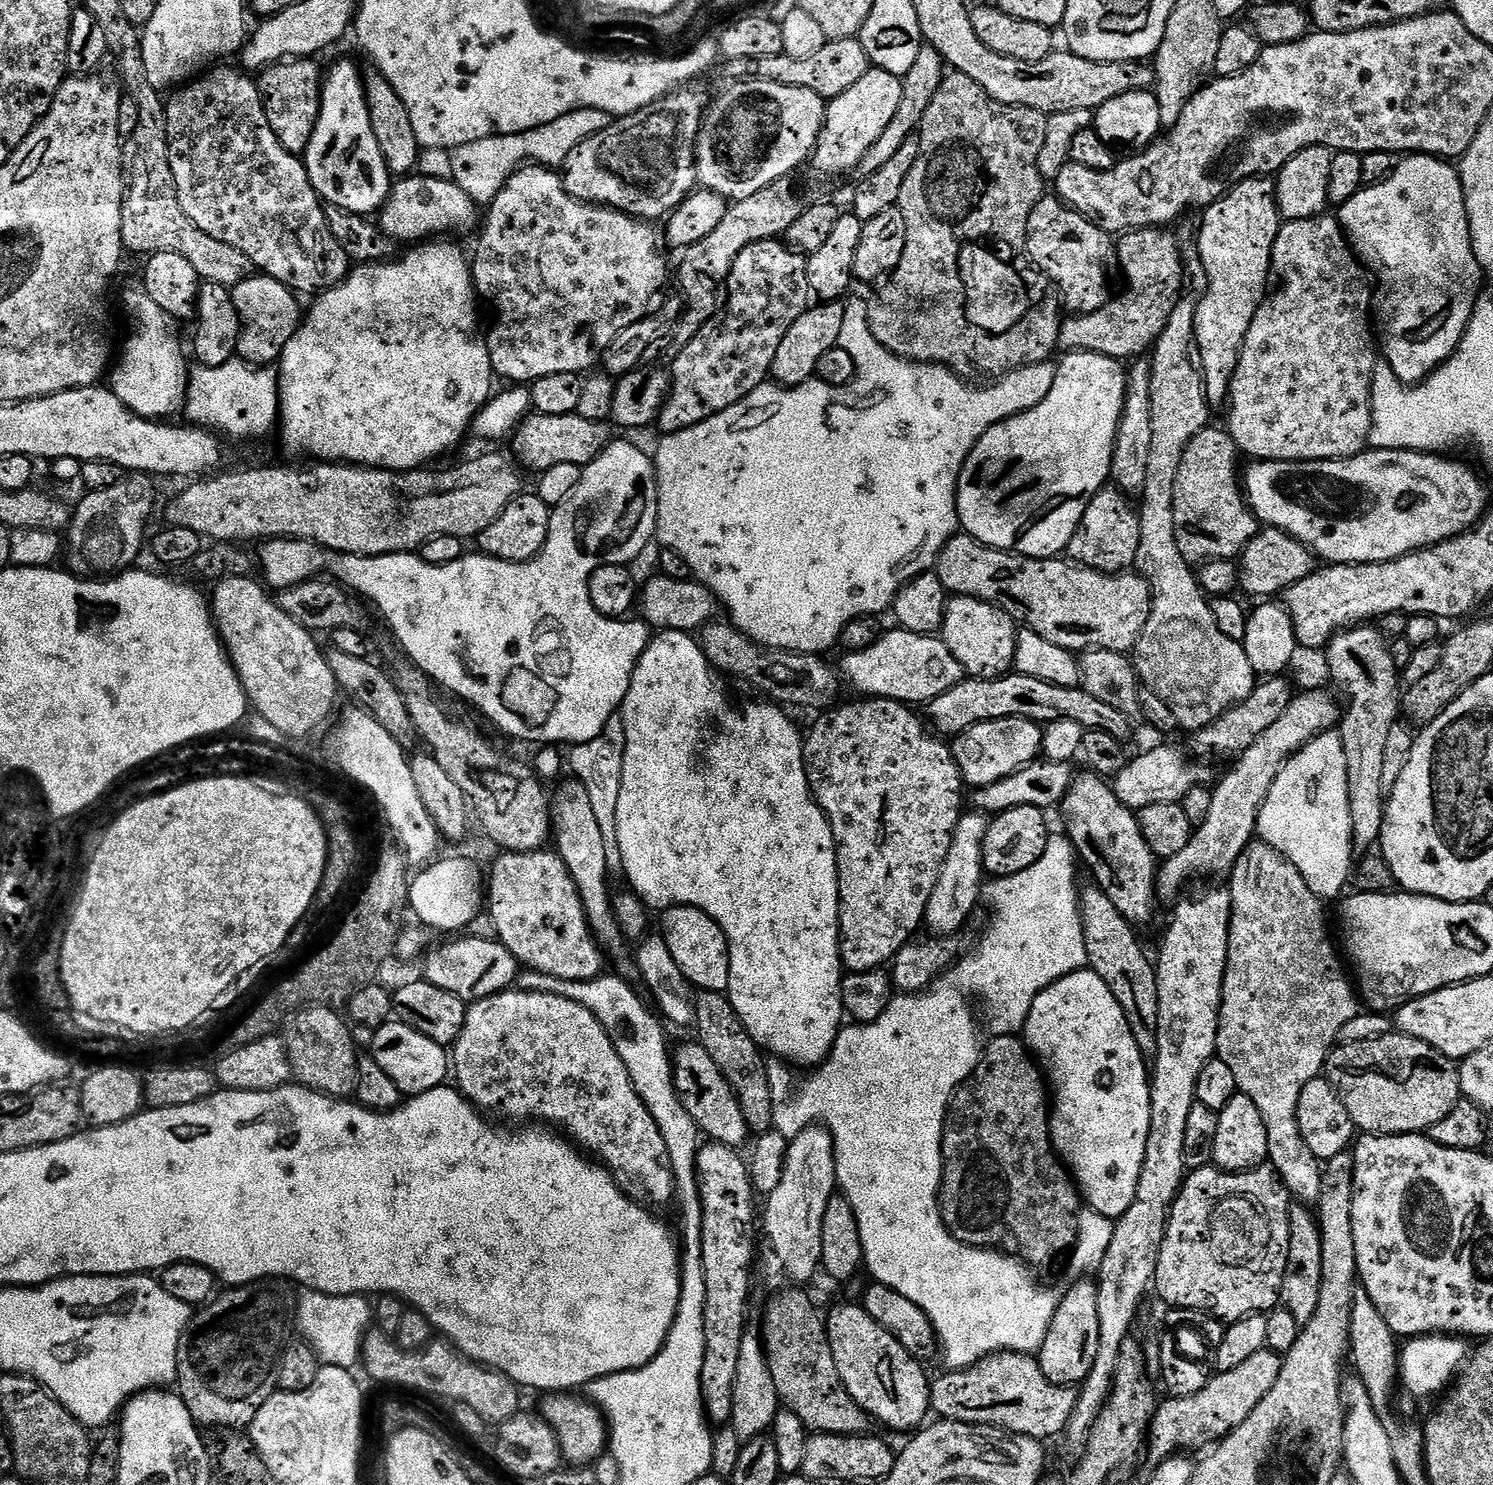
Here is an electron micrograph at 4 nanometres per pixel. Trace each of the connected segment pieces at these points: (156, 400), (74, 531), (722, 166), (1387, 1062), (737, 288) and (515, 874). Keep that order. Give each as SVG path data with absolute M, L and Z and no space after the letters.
M137 290L130 293L128 304L132 307L137 328L136 333L125 342L120 365L116 368L115 394L128 408L146 410L147 415L152 418L168 418L176 407L179 409L185 403L189 365L184 365L184 352L168 329L169 317L149 298L147 292Z
M132 474L110 490L84 494L66 529L67 571L81 578L111 578L129 571L140 556L140 547L146 544L144 531L156 504L156 484L147 474Z
M744 78L728 88L716 101L707 105L700 133L696 139L696 178L701 189L718 194L722 199L735 202L758 194L771 184L781 183L788 175L807 161L816 151L816 143L824 125L826 101L823 96L776 80Z
M1395 1030L1366 1042L1337 1043L1324 1063L1323 1075L1342 1098L1357 1129L1374 1136L1427 1133L1462 1099L1457 1061Z
M776 238L746 246L728 276L722 307L710 317L706 326L702 326L702 330L698 330L690 346L671 361L670 391L658 417L659 431L667 434L698 426L698 422L706 422L706 418L730 410L730 406L742 402L746 394L765 383L770 376L774 354L778 352L778 342L782 342L786 330L794 326L809 304L808 262L801 253L793 252L787 243Z
M501 851L499 855L492 864L492 877L486 880L486 916L495 939L533 972L563 980L593 980L601 975L605 971L601 945L588 926L584 903L559 852Z

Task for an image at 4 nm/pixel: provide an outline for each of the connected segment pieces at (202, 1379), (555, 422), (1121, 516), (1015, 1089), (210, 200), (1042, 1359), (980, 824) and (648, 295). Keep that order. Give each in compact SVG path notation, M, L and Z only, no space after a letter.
M275 1278L255 1280L253 1284L232 1286L224 1291L228 1292L222 1293L223 1291L221 1291L219 1295L209 1300L207 1304L203 1305L193 1315L192 1323L186 1326L186 1330L182 1330L182 1338L178 1338L178 1362L176 1363L175 1387L178 1389L179 1396L186 1402L186 1410L190 1410L190 1414L197 1425L203 1426L205 1429L208 1427L208 1430L244 1430L251 1426L258 1414L258 1410L262 1410L265 1402L278 1391L276 1379L278 1378L278 1370L280 1369L280 1355L284 1353L284 1349L289 1343L290 1337L288 1337L288 1331L293 1331L294 1328L298 1296L291 1283Z
M573 413L561 416L529 414L516 425L511 433L512 449L510 452L521 469L529 468L533 474L550 470L550 466L558 466L562 462L586 466L594 458L603 454L604 449L613 439L613 429L611 427L608 429L608 426L604 422L587 421L586 418Z
M1105 486L1088 503L1086 514L1074 530L1066 549L1067 555L1075 563L1093 568L1096 572L1118 573L1131 569L1138 558L1138 538L1140 537L1140 513L1127 495L1115 486Z
M993 1035L991 1039L989 1044L987 1041L983 1045L980 1061L970 1074L970 1078L953 1094L952 1102L948 1106L948 1115L944 1117L944 1137L942 1138L944 1173L940 1179L940 1217L948 1227L948 1233L958 1242L970 1244L973 1248L991 1248L1003 1252L1006 1256L1015 1256L1017 1260L1027 1264L1032 1270L1048 1268L1064 1251L1065 1255L1076 1243L1078 1222L1082 1211L1082 1197L1080 1189L1076 1187L1076 1181L1072 1179L1072 1173L1068 1171L1064 1161L1056 1155L1056 1149L1052 1146L1050 1092L1037 1061L1019 1035Z
M224 66L213 67L211 70L205 71L199 78L177 87L167 97L164 106L166 110L168 149L170 150L170 170L174 174L174 186L178 194L178 206L182 206L182 214L186 214L186 218L190 218L190 222L194 222L194 226L198 226L198 230L210 234L210 238L218 238L218 242L226 242L226 246L234 246L234 250L242 250L242 254L246 254L246 258L250 258L253 269L288 285L297 293L316 292L315 294L323 294L330 288L338 287L348 278L350 261L346 250L342 250L342 246L338 246L334 234L330 234L328 219L324 214L325 205L310 182L308 172L304 168L303 159L295 152L286 151L282 146L282 142L278 142L278 138L266 118L266 110L260 97L259 83L253 77L251 80L250 77L243 76L243 74L248 74L241 71L239 67L237 67L238 69L220 67Z
M1084 1278L1081 1284L1076 1284L1060 1297L1060 1305L1054 1310L1054 1318L1050 1322L1050 1330L1046 1330L1046 1338L1042 1342L1038 1359L1042 1374L1063 1388L1079 1386L1084 1383L1094 1366L1094 1358L1098 1358L1098 1290L1091 1279Z
M975 810L961 815L958 826L950 842L950 854L946 854L946 862L942 862L942 870L938 874L938 882L934 882L934 894L930 894L930 902L924 911L924 924L931 935L936 938L952 938L956 931L972 916L972 911L982 900L982 885L986 880L984 859L982 858L982 842L990 823L987 815Z
M529 164L517 170L508 179L508 185L494 198L492 204L487 205L488 217L483 217L482 227L479 229L480 241L476 244L476 253L471 253L472 283L476 286L476 295L488 307L488 329L483 329L482 339L488 357L492 363L493 373L504 380L512 380L513 385L528 386L533 381L546 378L548 375L566 374L573 372L584 374L587 368L597 367L598 361L603 357L604 350L614 342L614 338L626 326L645 319L649 315L648 307L652 299L664 288L668 280L668 264L660 253L661 241L658 232L655 232L651 223L638 220L634 216L628 216L624 212L618 212L615 208L602 208L599 204L583 204L575 200L564 189L564 181L559 171L546 168L543 164Z

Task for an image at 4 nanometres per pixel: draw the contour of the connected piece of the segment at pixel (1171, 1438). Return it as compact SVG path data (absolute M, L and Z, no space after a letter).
M1266 1347L1258 1350L1258 1354L1252 1355L1247 1362L1242 1362L1242 1366L1238 1366L1238 1370L1226 1370L1213 1375L1208 1384L1202 1386L1202 1390L1198 1390L1198 1394L1190 1394L1190 1398L1173 1396L1161 1399L1157 1403L1155 1414L1152 1416L1152 1423L1148 1425L1146 1456L1152 1459L1153 1465L1157 1465L1163 1460L1167 1460L1168 1457L1177 1455L1181 1450L1188 1450L1184 1448L1205 1447L1204 1449L1207 1449L1223 1440L1235 1428L1242 1426L1242 1422L1246 1422L1246 1418L1250 1418L1254 1406L1258 1406L1258 1402L1262 1402L1262 1398L1266 1398L1266 1394L1270 1394L1274 1382L1278 1382L1278 1374L1282 1374L1283 1365L1282 1357Z

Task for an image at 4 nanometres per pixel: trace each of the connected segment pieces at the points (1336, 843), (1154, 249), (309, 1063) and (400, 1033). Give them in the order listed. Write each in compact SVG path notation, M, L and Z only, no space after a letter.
M1339 731L1321 732L1299 752L1295 752L1272 779L1270 790L1256 818L1256 833L1261 841L1282 854L1302 874L1302 878L1325 902L1331 902L1344 887L1349 887L1354 871L1354 849L1350 826L1350 802L1346 794L1346 756Z
M1163 227L1159 228L1137 228L1135 232L1126 232L1119 237L1118 240L1118 264L1122 269L1122 276L1128 279L1128 293L1125 296L1120 296L1117 298L1109 299L1107 304L1103 304L1100 309L1096 312L1089 312L1087 314L1076 314L1071 318L1068 318L1068 321L1061 323L1059 325L1059 347L1063 349L1065 353L1069 352L1093 352L1094 354L1102 354L1103 356L1109 356L1115 360L1121 362L1132 362L1137 358L1143 357L1140 356L1143 354L1151 353L1152 349L1156 346L1156 339L1160 337L1162 330L1164 329L1165 322L1168 319L1168 315L1171 312L1174 301L1171 300L1171 296L1175 294L1176 290L1180 286L1180 282L1184 278L1184 264L1180 261L1180 244L1175 240L1174 237L1168 233L1168 230L1165 230Z
M311 1006L293 1011L289 1016L292 1017L289 1020L287 1017L282 1028L282 1039L292 1067L292 1080L301 1088L309 1088L324 1096L351 1097L356 1091L360 1061L349 1021L339 1011Z
M389 1022L371 1033L372 1049L370 1055L374 1062L386 1072L386 1078L398 1086L398 1090L408 1098L434 1090L445 1083L450 1076L450 1052L445 1045L418 1034L410 1026L399 1022Z

